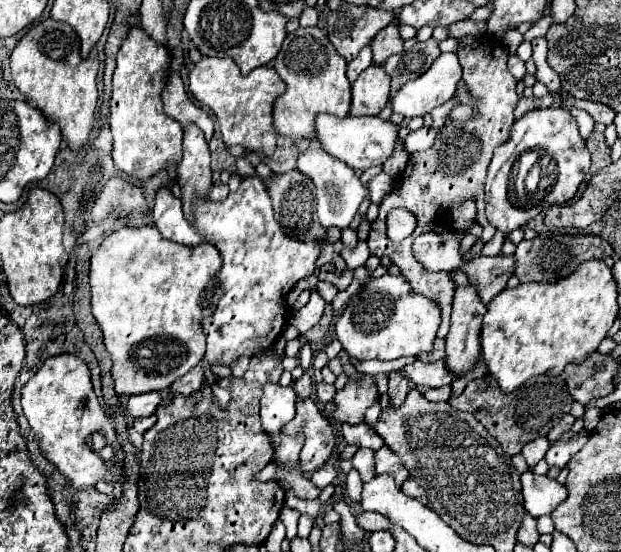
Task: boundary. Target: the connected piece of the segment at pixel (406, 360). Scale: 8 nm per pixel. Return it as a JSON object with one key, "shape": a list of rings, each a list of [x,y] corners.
{"shape":[[[352,357],[349,358],[350,363],[360,373],[366,373],[373,376],[379,373],[390,374],[393,371],[401,370],[405,365],[410,364],[418,360],[417,357],[402,357],[393,361],[381,361],[381,360],[367,360],[358,361]]]}

